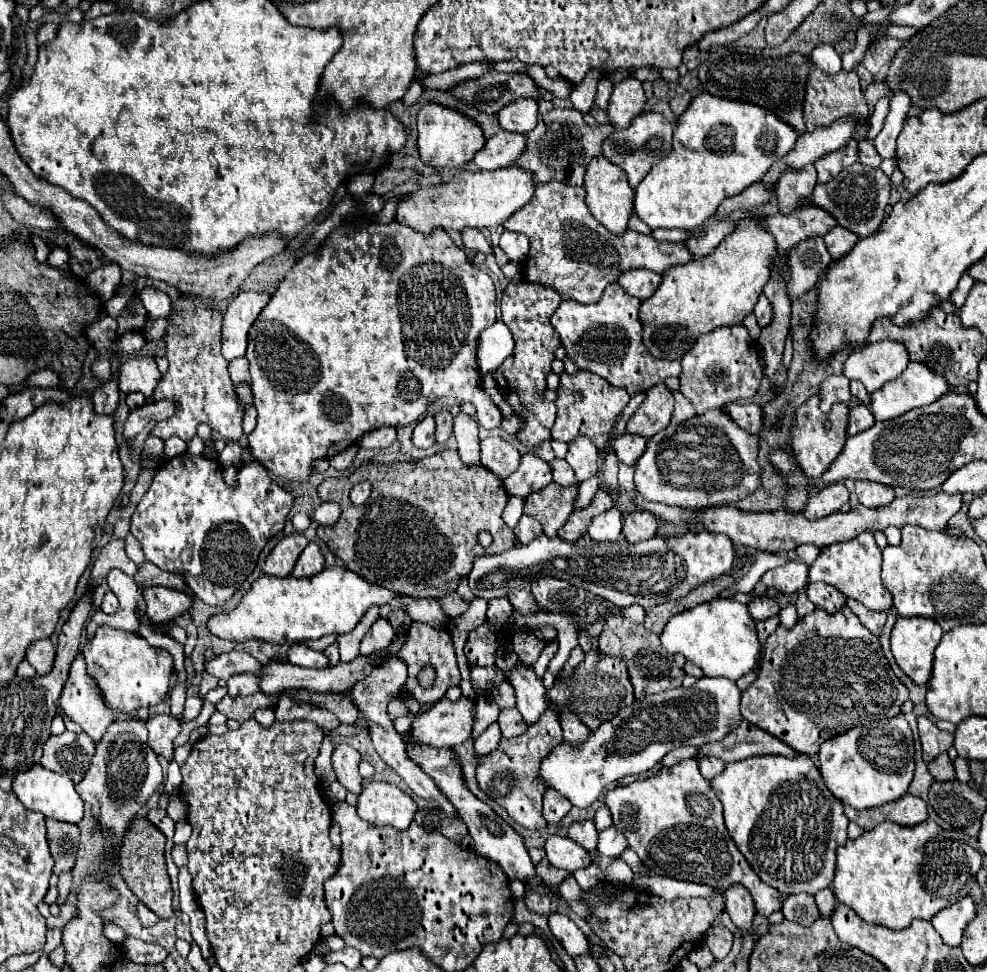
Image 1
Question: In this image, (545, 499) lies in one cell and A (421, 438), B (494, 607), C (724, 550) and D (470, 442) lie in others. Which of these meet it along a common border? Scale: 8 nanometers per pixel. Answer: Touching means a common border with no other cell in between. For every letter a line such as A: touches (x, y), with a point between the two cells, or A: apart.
A: apart
B: apart
C: touches (548, 536)
D: apart

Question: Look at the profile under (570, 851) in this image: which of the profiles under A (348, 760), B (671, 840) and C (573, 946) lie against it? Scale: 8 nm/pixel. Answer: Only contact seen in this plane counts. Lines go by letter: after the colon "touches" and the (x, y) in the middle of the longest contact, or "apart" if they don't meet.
A: apart
B: apart
C: apart

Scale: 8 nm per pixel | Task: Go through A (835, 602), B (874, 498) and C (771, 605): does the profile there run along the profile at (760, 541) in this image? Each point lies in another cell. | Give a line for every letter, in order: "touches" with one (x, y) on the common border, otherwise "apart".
A: apart
B: touches (877, 506)
C: apart

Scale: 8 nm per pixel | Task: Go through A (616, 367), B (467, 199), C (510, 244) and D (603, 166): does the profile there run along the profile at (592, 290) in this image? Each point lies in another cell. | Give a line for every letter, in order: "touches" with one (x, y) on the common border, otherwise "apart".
A: touches (592, 302)
B: touches (523, 205)
C: touches (525, 236)
D: touches (597, 220)

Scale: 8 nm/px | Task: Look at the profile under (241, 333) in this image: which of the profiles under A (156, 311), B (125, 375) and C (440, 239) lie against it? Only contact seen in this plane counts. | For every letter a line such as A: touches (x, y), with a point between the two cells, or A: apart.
A: apart
B: apart
C: touches (253, 323)

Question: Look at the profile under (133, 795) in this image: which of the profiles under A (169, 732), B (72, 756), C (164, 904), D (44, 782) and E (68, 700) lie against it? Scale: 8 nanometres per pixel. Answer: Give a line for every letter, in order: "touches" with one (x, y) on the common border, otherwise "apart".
A: touches (147, 739)
B: touches (89, 764)
C: touches (127, 827)
D: touches (78, 794)
E: touches (106, 728)

